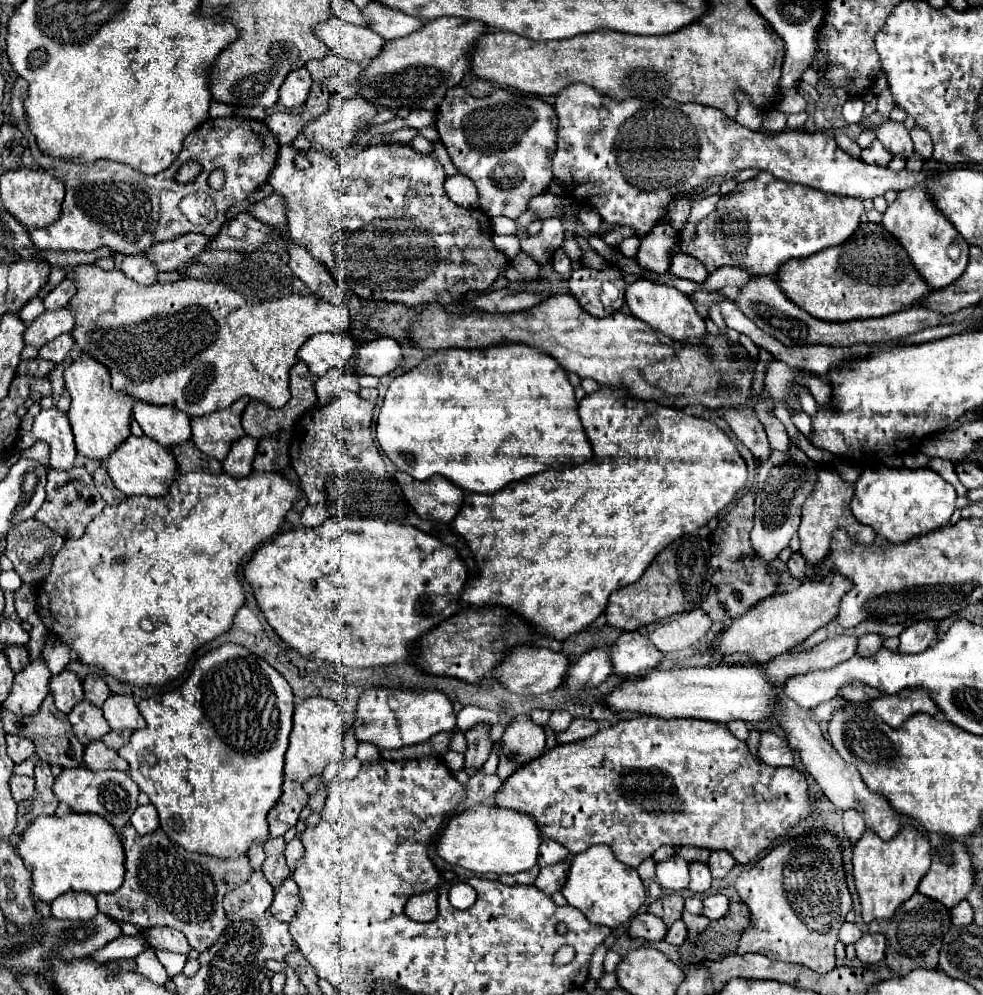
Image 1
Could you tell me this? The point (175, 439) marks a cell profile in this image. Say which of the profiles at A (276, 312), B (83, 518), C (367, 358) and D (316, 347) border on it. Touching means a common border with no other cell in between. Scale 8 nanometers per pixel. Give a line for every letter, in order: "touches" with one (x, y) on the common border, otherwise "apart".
A: touches (165, 405)
B: apart
C: apart
D: apart

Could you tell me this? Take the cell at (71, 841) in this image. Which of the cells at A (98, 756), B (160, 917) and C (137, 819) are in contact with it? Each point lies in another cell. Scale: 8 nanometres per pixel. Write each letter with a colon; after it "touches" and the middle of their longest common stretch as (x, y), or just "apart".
A: apart
B: touches (123, 865)
C: apart

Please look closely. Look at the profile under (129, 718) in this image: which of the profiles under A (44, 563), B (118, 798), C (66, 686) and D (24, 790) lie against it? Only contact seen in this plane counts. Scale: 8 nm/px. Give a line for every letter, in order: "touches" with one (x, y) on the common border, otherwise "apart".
A: apart
B: apart
C: apart
D: apart

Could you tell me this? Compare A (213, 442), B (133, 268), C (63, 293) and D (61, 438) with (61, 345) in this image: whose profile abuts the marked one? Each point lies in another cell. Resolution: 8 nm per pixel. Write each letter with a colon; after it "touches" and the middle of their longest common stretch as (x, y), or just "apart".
A: apart
B: apart
C: apart
D: apart

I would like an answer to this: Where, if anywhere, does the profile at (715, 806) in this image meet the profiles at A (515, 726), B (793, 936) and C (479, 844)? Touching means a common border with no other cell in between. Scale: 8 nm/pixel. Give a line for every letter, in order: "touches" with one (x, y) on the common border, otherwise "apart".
A: touches (523, 765)
B: touches (763, 854)
C: touches (525, 813)

